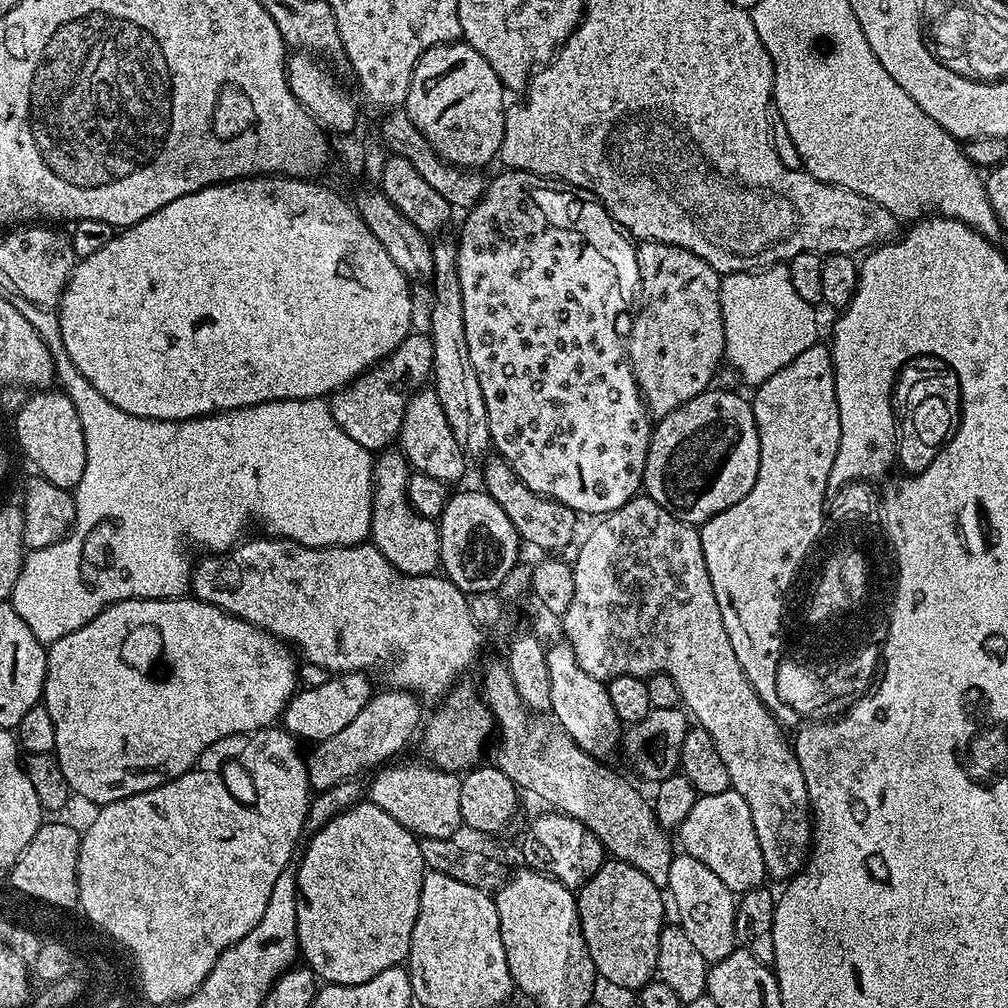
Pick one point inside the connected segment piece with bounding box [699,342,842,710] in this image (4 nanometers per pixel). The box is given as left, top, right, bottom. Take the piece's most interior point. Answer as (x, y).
(751, 548)

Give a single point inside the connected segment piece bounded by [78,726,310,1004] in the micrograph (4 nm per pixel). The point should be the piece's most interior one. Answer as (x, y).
(179, 884)

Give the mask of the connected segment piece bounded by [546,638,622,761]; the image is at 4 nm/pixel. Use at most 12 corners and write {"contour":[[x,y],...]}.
{"contour":[[548,644],[550,712],[586,754],[622,744],[608,685]]}

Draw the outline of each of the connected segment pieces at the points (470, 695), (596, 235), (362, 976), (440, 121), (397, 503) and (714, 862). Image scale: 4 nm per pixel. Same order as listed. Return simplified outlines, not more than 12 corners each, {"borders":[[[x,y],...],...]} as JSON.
{"borders":[[[451,689],[422,724],[423,759],[444,774],[479,765],[487,704]],[[501,171],[458,282],[492,448],[600,518],[653,417],[636,244]],[[357,802],[296,878],[299,955],[324,984],[403,965],[420,840]],[[463,42],[426,50],[406,111],[443,160],[500,154],[503,82]],[[410,465],[372,466],[370,543],[398,570],[440,568],[440,530],[410,506]],[[742,794],[697,795],[679,847],[732,893],[765,883]]]}

